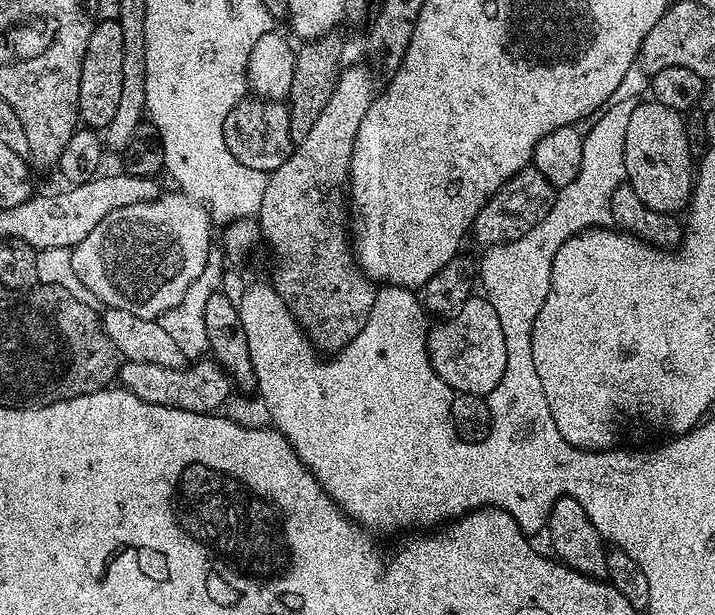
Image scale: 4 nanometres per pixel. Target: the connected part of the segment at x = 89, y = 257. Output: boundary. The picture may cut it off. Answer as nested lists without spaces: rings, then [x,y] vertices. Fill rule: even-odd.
[[[179,190],[171,191],[165,191],[154,200],[134,202],[134,206],[122,206],[122,210],[106,214],[106,218],[102,218],[102,222],[98,222],[98,226],[71,249],[74,274],[78,282],[86,286],[89,297],[97,296],[101,305],[130,310],[130,314],[138,314],[138,318],[147,320],[159,318],[182,302],[191,283],[207,266],[209,251],[214,244],[214,221],[203,204]]]

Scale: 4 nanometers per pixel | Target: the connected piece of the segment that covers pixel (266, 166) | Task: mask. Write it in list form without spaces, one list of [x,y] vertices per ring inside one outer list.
[[[245,98],[226,114],[224,127],[226,150],[238,158],[242,166],[259,172],[273,172],[290,158],[294,141],[290,134],[290,114],[284,100],[268,100],[263,98]]]

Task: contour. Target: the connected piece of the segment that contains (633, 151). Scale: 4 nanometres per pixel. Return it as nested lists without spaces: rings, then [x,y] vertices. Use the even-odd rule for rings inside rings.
[[[638,102],[632,114],[629,125],[626,128],[626,146],[624,146],[624,171],[628,185],[633,188],[640,200],[652,211],[667,213],[679,213],[687,207],[691,199],[694,183],[694,156],[690,154],[690,140],[683,122],[683,115],[672,111],[668,106],[662,106],[655,102]]]

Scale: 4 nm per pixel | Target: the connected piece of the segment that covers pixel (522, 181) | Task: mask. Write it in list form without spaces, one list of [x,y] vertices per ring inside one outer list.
[[[536,167],[524,168],[508,179],[482,206],[470,229],[471,235],[476,235],[480,246],[505,244],[522,238],[526,230],[534,230],[534,226],[538,226],[538,222],[550,214],[550,206],[556,201],[556,194],[557,189],[552,187],[552,183]]]

